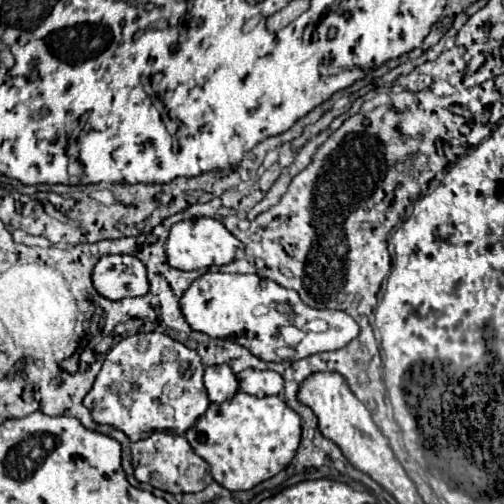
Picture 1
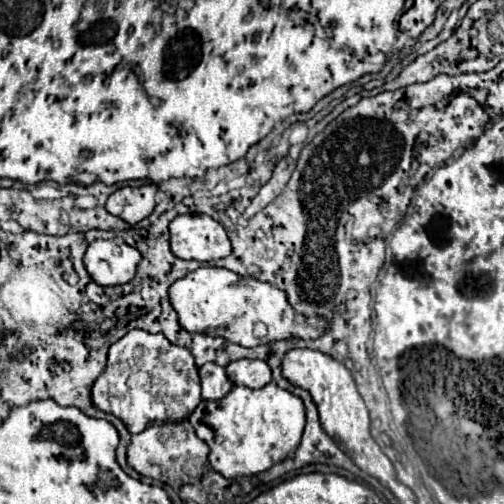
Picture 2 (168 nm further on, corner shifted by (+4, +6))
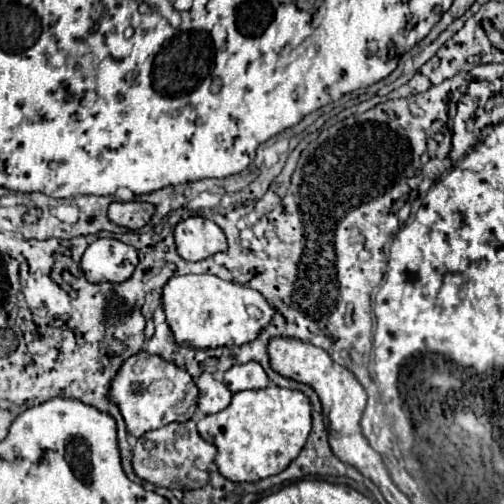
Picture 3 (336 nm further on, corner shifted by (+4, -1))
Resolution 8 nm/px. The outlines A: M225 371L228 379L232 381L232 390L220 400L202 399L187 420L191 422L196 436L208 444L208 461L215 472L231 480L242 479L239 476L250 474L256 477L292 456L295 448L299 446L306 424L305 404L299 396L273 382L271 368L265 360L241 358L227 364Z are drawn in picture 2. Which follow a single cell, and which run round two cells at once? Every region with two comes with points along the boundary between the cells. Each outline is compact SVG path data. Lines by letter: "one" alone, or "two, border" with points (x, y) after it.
A: two, border (272, 382), (269, 381), (255, 388), (246, 385), (233, 385)

